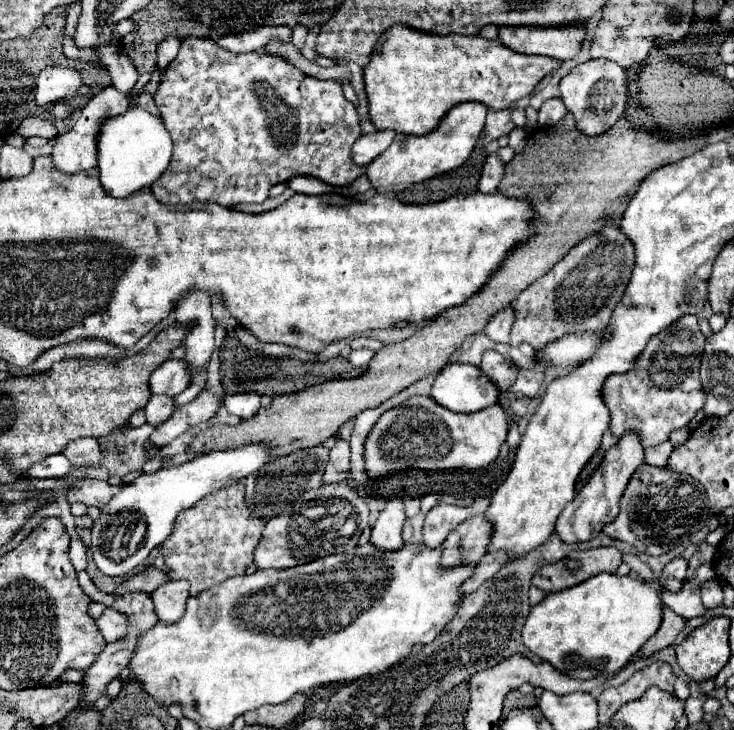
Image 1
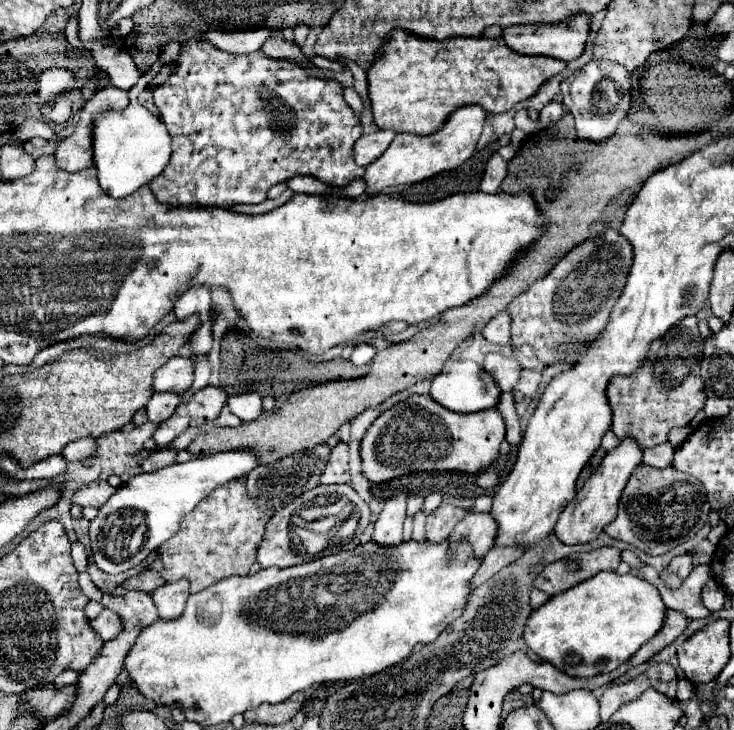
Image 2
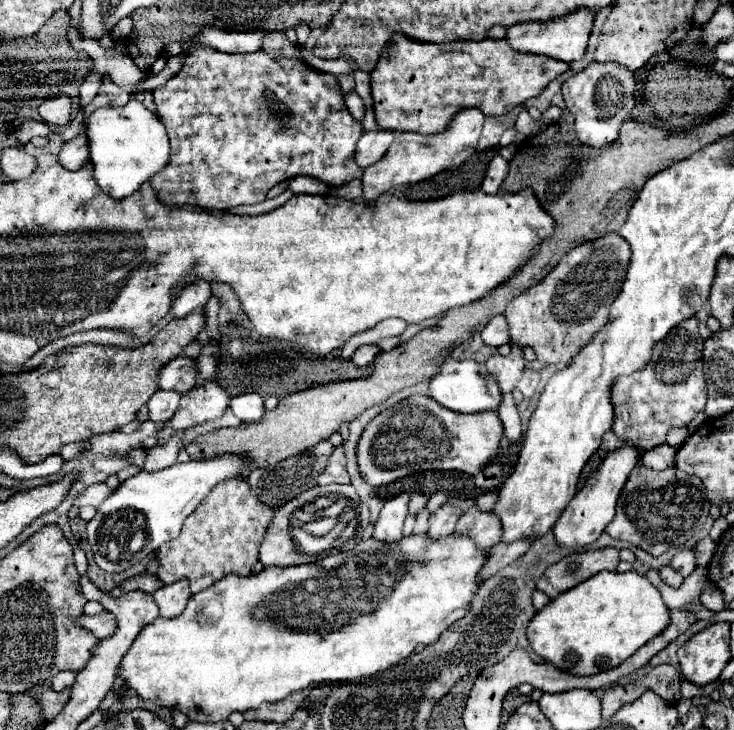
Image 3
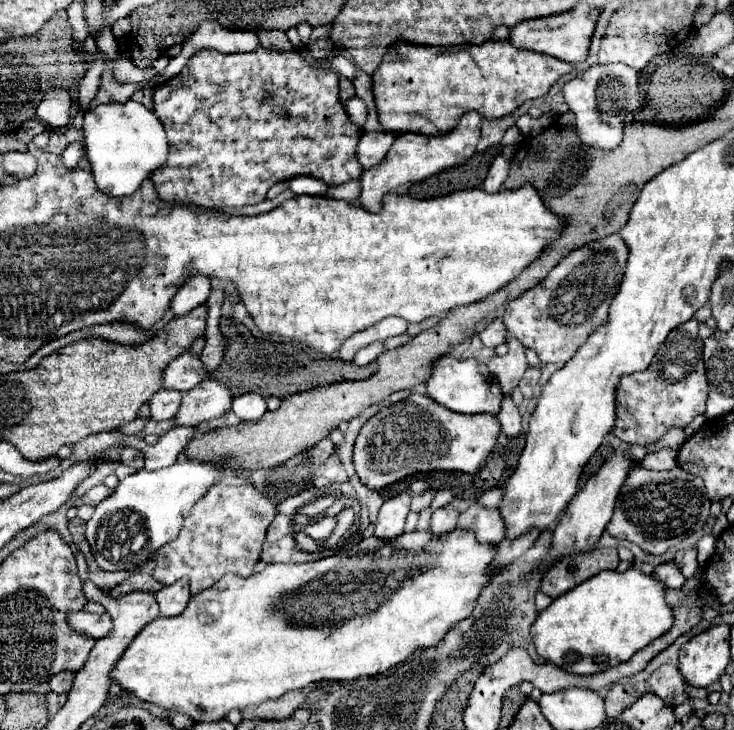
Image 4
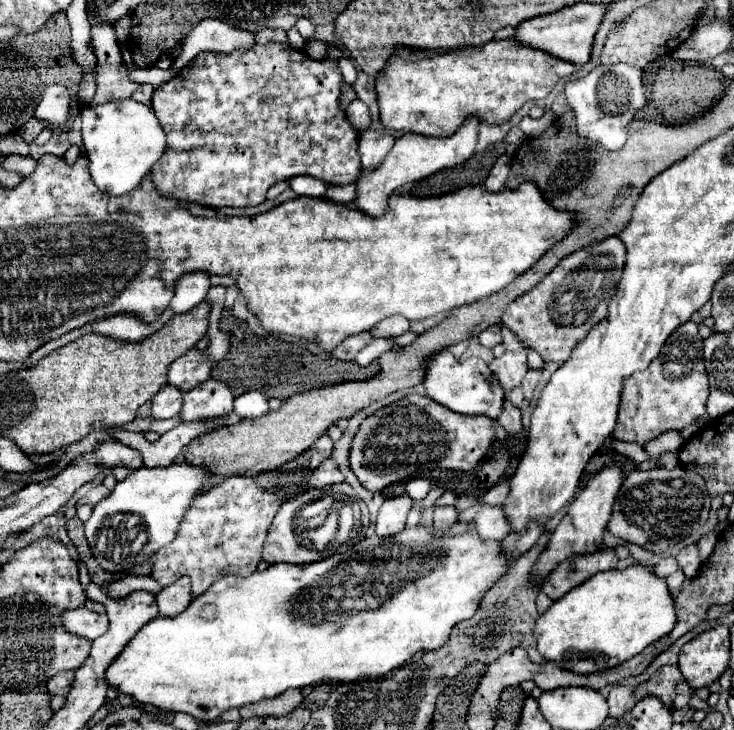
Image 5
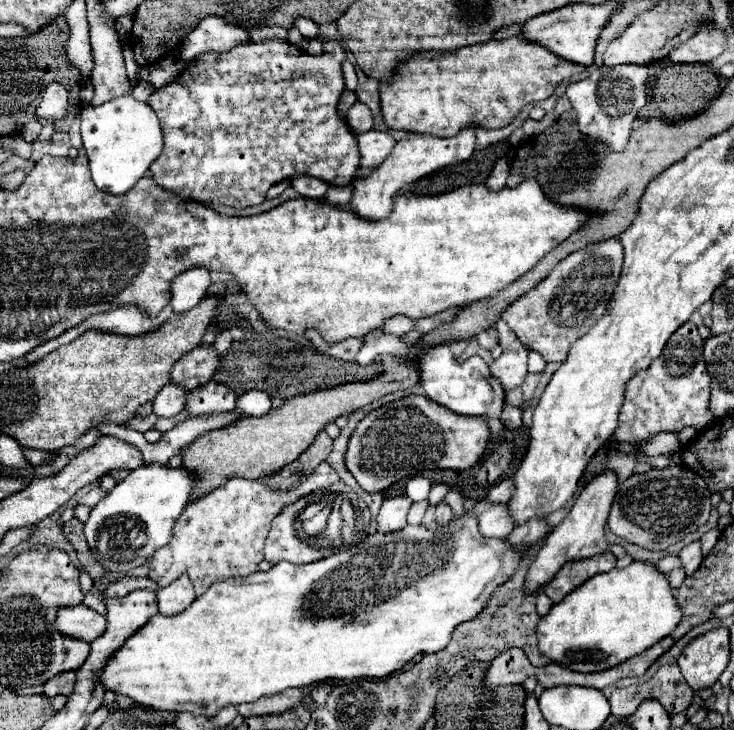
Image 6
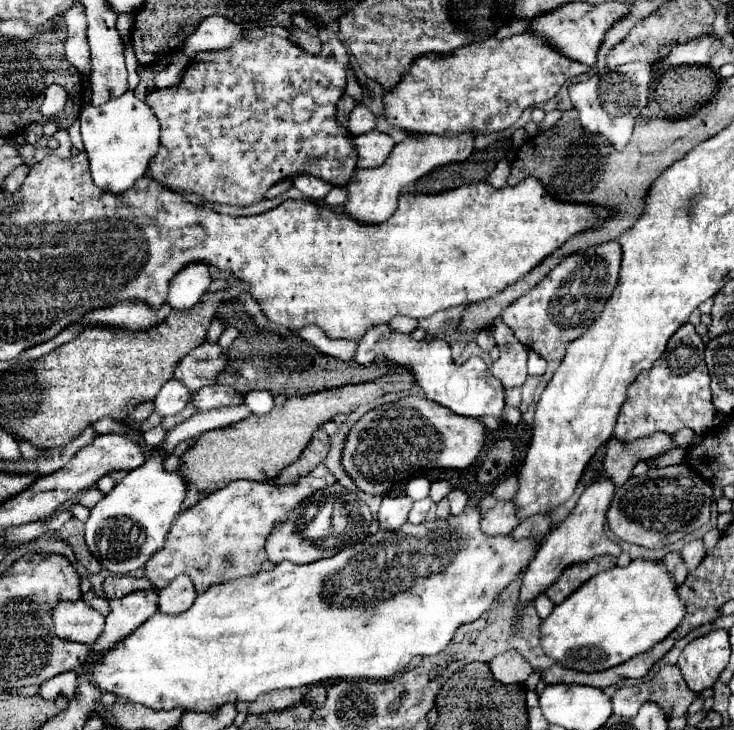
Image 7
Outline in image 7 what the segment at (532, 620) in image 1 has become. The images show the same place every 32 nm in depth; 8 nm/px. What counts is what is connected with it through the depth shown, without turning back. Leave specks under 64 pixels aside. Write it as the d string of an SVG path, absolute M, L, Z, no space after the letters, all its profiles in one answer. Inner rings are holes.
M634 558L624 568L614 566L596 574L564 604L554 606L540 628L542 648L566 668L600 672L648 652L678 628L684 614L686 606L664 564L660 560Z

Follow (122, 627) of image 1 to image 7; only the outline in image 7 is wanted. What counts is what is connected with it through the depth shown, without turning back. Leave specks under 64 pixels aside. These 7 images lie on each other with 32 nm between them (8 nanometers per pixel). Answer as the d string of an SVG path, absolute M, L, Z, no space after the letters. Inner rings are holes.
M84 598L56 604L52 608L52 622L60 640L82 642L86 646L92 646L104 630L104 616L86 604Z

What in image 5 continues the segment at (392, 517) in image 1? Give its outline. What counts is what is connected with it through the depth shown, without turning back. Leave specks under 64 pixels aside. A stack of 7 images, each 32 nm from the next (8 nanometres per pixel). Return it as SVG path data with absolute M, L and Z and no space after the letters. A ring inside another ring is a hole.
M408 494L384 500L378 518L376 518L376 534L390 536L398 534L406 526L406 514L412 508L412 498Z

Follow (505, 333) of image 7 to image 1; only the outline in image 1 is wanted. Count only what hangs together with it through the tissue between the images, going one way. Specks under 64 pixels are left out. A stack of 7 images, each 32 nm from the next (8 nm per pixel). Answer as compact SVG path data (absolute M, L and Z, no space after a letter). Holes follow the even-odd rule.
M486 352L480 368L498 384L498 388L504 388L504 390L512 388L512 384L518 378L516 368L510 364L510 360L498 352Z

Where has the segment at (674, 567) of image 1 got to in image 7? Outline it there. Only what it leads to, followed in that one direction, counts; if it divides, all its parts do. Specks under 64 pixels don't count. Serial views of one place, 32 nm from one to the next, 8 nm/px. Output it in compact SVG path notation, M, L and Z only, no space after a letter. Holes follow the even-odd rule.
M692 540L688 542L684 548L682 548L682 556L684 556L684 562L688 566L688 570L696 568L702 558L706 556L706 548L704 548L704 542L702 540Z

